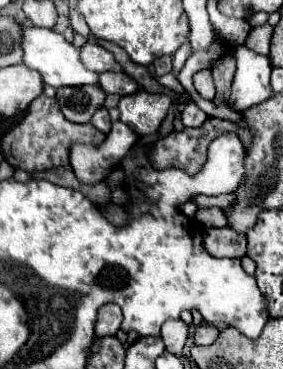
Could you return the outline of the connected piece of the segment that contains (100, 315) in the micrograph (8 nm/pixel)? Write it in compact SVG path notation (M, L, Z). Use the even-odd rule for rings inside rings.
M103 304L97 312L97 324L95 324L97 338L115 336L119 328L121 328L121 308L117 304Z

